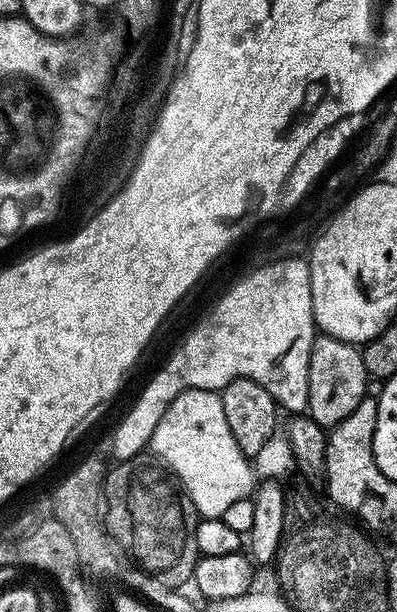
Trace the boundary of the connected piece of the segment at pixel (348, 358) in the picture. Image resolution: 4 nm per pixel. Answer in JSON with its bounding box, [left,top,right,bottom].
[307,334,367,430]

